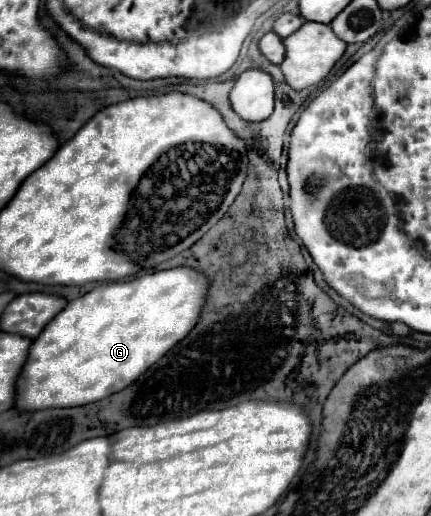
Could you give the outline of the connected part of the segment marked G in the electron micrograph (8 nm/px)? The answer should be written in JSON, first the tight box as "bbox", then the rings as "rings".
{"bbox":[17,267,205,411],"rings":[[[173,267],[173,269],[165,269],[165,271],[155,271],[143,277],[135,277],[129,281],[117,281],[117,283],[101,283],[97,285],[93,291],[89,291],[87,295],[69,301],[67,307],[57,313],[57,319],[53,319],[49,323],[49,327],[43,329],[43,333],[33,339],[33,345],[29,349],[29,359],[21,371],[21,377],[17,381],[17,409],[27,409],[27,411],[37,411],[37,409],[49,409],[49,407],[77,407],[77,405],[87,405],[93,401],[99,401],[103,397],[109,397],[111,393],[117,393],[121,389],[125,389],[127,385],[131,385],[143,371],[147,371],[153,363],[157,363],[157,359],[161,359],[167,351],[171,351],[181,339],[185,339],[185,335],[189,335],[189,331],[195,327],[197,319],[201,317],[201,307],[205,307],[205,275],[201,275],[201,271],[193,271],[193,267]]]}

